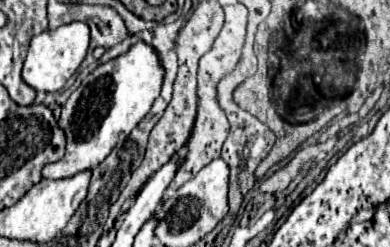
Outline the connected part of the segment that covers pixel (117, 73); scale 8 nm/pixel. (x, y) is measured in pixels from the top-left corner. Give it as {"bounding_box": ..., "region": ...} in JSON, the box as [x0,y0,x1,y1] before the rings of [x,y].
{"bounding_box":[42,42,164,180],"region":[[[136,42],[126,54],[90,72],[62,106],[62,114],[58,118],[58,128],[66,134],[68,140],[66,156],[60,162],[44,166],[42,178],[60,180],[70,178],[82,170],[94,170],[114,150],[114,146],[124,142],[138,126],[138,122],[150,112],[152,102],[160,94],[162,80],[164,70],[160,70],[156,52],[144,42]]]}

